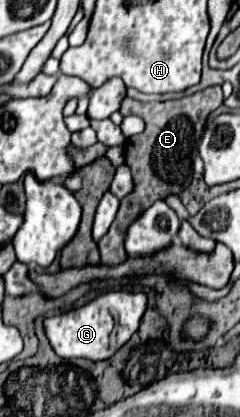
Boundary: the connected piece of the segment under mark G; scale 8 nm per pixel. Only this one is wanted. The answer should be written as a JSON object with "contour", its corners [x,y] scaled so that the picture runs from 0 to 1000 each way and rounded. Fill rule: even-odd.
{"contour":[[[438,698],[388,712],[346,736],[196,760],[179,770],[188,808],[221,842],[263,861],[346,856],[379,866],[429,866],[479,851],[579,789],[579,770],[613,741],[613,707],[604,703],[546,703],[546,698]],[[479,799],[479,808],[463,808]]]}

